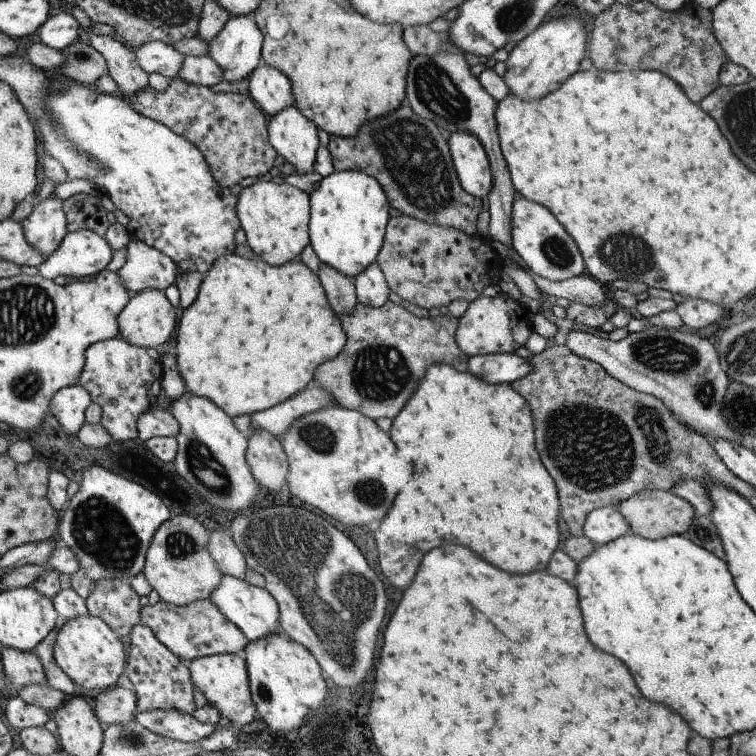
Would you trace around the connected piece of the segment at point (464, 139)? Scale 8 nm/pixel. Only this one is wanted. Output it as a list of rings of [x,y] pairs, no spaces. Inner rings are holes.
[[[456,130],[447,142],[462,189],[476,199],[486,200],[492,190],[492,170],[480,140]]]

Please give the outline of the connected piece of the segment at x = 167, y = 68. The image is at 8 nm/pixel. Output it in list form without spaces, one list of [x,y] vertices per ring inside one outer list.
[[[157,41],[146,42],[132,49],[132,52],[144,72],[149,75],[159,73],[168,79],[178,76],[185,58],[180,52],[176,52],[172,45]]]

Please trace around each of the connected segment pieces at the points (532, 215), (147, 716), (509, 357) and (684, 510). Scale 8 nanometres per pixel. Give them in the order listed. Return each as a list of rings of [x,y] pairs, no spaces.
[[[516,198],[512,206],[512,245],[524,264],[537,274],[553,282],[578,277],[587,271],[583,257],[576,242],[566,232],[564,226],[556,220],[548,208],[526,200]]]
[[[173,709],[144,710],[137,713],[135,720],[146,730],[174,741],[194,744],[204,742],[216,732],[217,725],[200,724],[194,716]]]
[[[515,353],[476,355],[468,360],[468,372],[488,384],[511,384],[530,374],[532,362]]]
[[[642,490],[632,498],[618,505],[618,510],[630,524],[630,532],[646,539],[660,539],[670,535],[686,535],[695,518],[695,510],[690,502],[679,498],[671,491]]]

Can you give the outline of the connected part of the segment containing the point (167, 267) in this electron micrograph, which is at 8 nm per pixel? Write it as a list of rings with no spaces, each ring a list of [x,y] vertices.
[[[134,240],[126,248],[126,262],[116,274],[131,296],[147,289],[166,290],[175,283],[179,272],[166,254]]]

